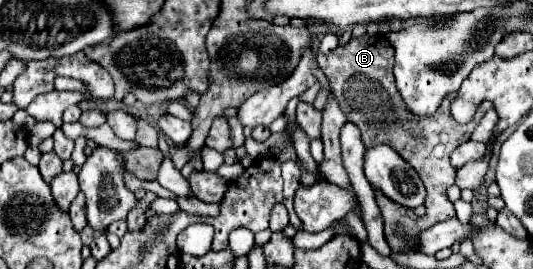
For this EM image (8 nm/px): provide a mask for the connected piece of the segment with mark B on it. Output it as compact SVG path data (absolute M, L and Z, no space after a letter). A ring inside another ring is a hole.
M381 34L377 36L361 36L361 38L351 38L345 46L339 46L337 50L333 50L329 56L323 56L323 54L317 54L317 62L321 64L321 70L325 72L325 76L329 78L331 82L331 92L333 96L337 98L337 102L341 104L341 110L345 112L347 120L357 124L357 128L361 130L361 138L363 138L363 144L365 146L379 146L379 144L387 144L391 146L393 150L397 150L397 154L407 160L415 172L421 176L425 188L427 188L427 200L425 200L425 208L427 208L427 214L423 218L417 218L411 210L405 210L403 206L397 206L393 202L389 202L389 198L385 198L383 194L377 194L377 204L381 208L381 214L383 214L383 220L385 220L385 236L387 236L387 242L391 246L391 250L395 252L411 252L411 250L417 250L417 234L419 230L423 228L429 228L441 220L449 220L455 216L455 208L453 208L453 202L447 198L447 188L451 184L455 184L455 168L451 166L449 162L449 156L451 152L461 146L463 142L467 142L471 136L469 132L473 132L473 128L477 126L479 118L493 106L491 102L481 102L479 108L477 108L477 116L467 122L467 124L459 124L453 116L451 116L451 102L457 98L457 92L451 92L445 96L445 100L441 102L441 106L437 108L437 112L433 116L427 116L427 118L413 118L407 110L407 104L403 102L397 86L395 86L395 76L393 76L393 48L389 46L389 42L385 42L385 38Z

